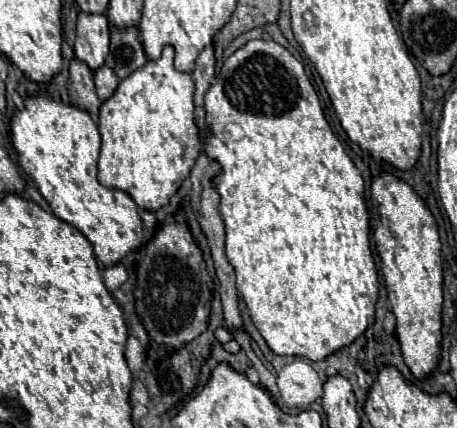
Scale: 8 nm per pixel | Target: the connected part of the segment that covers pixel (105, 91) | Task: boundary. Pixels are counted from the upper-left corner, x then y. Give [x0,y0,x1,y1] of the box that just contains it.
[94,65,118,101]

